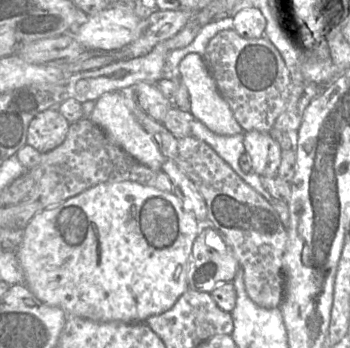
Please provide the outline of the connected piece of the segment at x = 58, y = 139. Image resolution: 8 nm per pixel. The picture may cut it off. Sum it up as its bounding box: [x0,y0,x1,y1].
[26,107,69,153]

